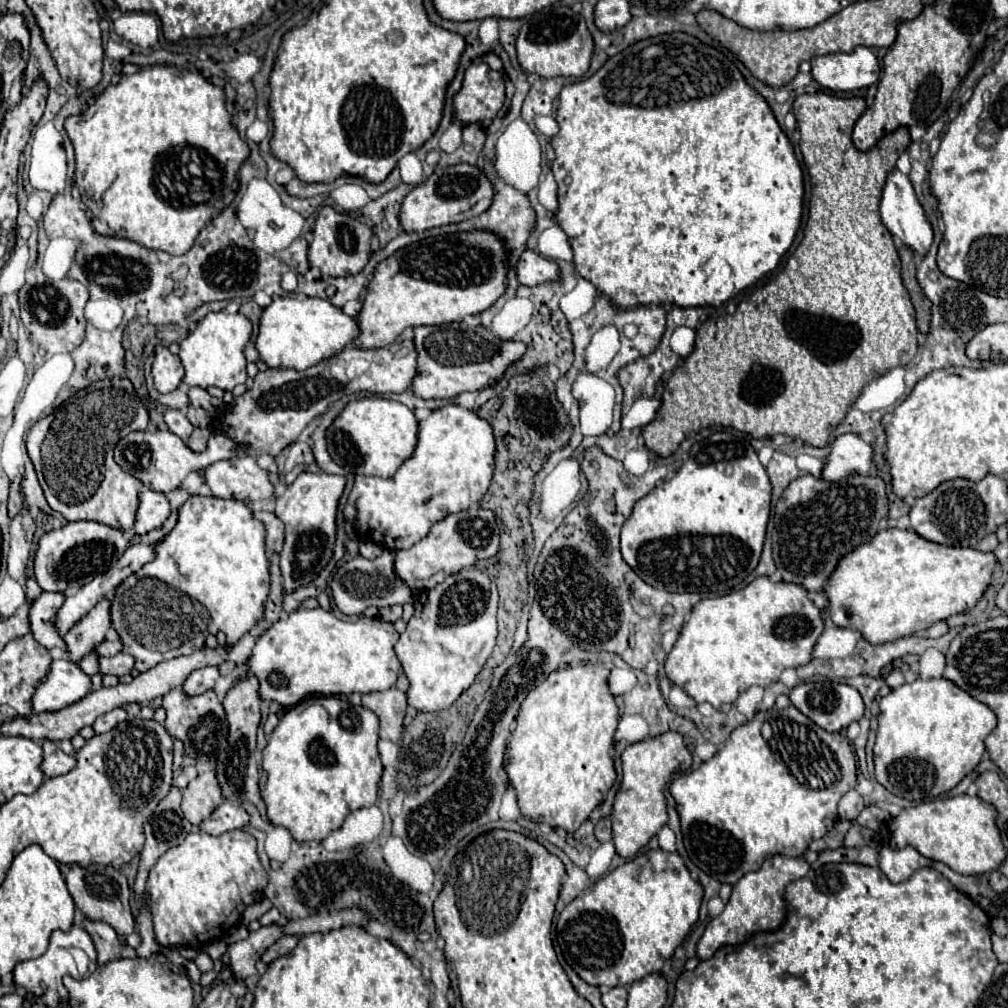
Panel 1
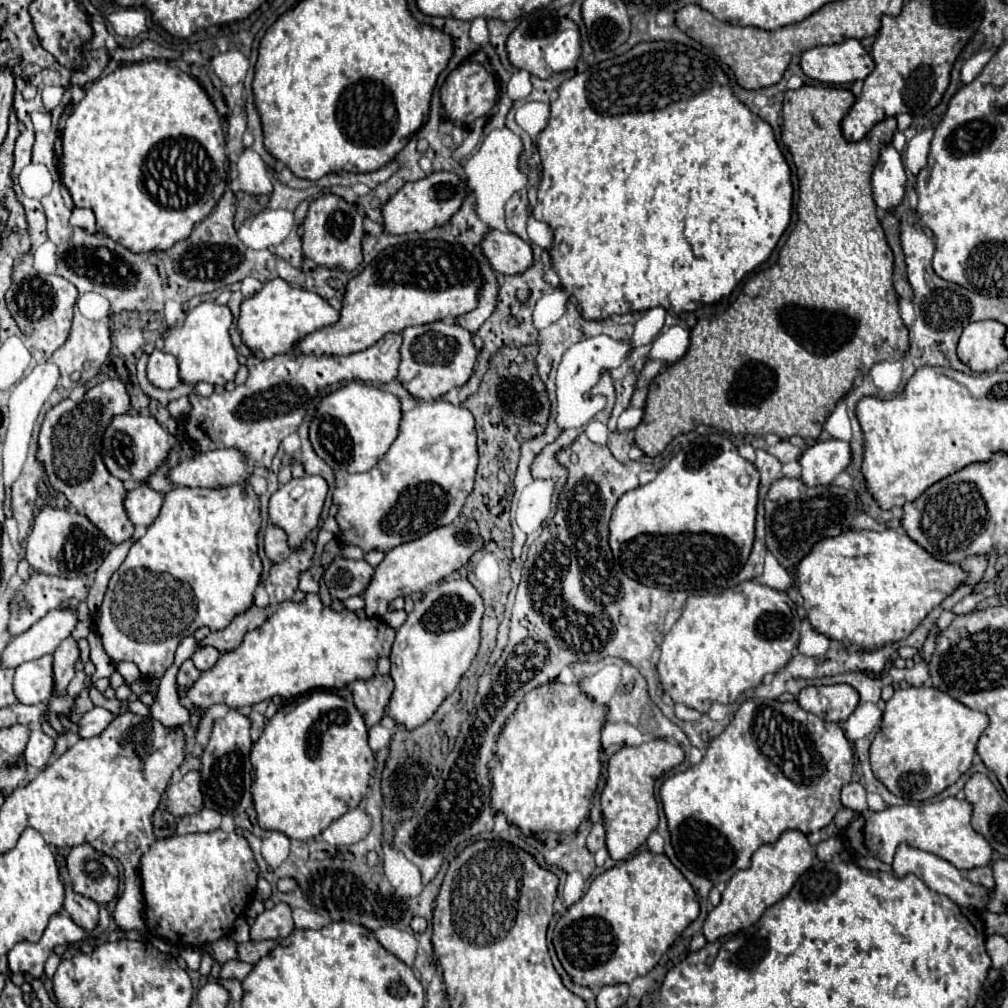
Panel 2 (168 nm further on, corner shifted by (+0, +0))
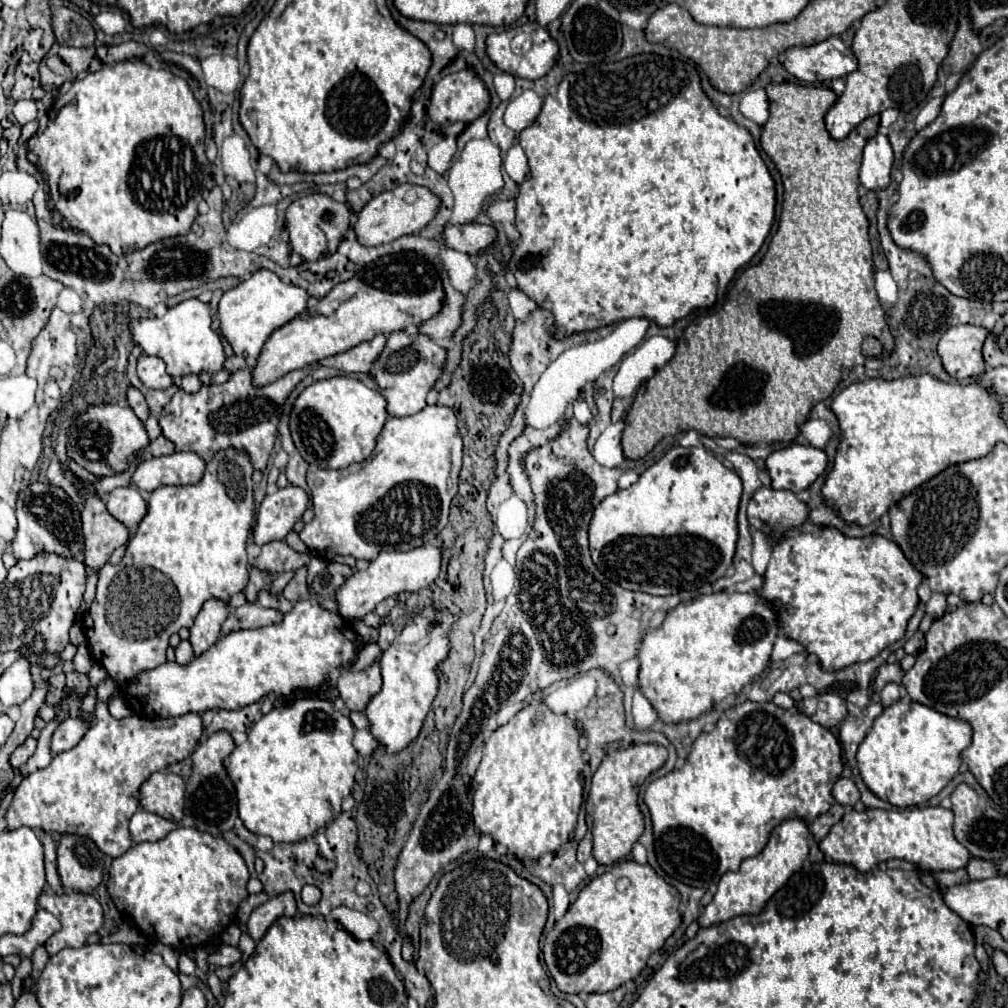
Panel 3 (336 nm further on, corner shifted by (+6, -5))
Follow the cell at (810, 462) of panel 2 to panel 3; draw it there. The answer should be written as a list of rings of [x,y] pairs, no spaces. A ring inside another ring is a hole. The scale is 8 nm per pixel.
[[[792,444],[776,450],[766,460],[766,470],[772,478],[772,488],[802,492],[828,468],[828,456],[814,446]]]

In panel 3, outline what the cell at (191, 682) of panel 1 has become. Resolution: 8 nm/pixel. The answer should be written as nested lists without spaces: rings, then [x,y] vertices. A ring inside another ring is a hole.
[[[208,600],[200,614],[196,616],[194,626],[190,628],[190,644],[194,648],[194,656],[206,652],[220,638],[220,626],[226,620],[230,608],[220,600]]]

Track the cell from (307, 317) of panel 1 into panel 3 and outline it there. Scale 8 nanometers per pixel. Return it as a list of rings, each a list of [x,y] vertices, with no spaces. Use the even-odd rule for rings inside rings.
[[[262,268],[254,272],[246,282],[240,282],[236,288],[224,292],[218,308],[220,330],[238,356],[248,356],[250,360],[256,360],[264,344],[268,342],[268,336],[272,336],[276,328],[282,328],[306,310],[308,294],[302,288],[294,284],[284,284],[274,272]]]

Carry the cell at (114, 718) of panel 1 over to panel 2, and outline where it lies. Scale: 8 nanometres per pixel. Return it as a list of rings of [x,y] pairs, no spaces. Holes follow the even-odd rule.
[[[104,707],[90,709],[88,713],[82,715],[82,719],[78,723],[78,737],[88,739],[88,737],[94,737],[94,735],[100,735],[110,725],[112,719],[114,719],[114,715]]]

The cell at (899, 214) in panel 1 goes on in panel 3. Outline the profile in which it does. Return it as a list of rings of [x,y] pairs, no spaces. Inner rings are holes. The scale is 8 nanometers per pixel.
[[[876,134],[864,146],[864,160],[860,168],[860,184],[866,190],[884,190],[890,186],[894,152],[886,136]]]

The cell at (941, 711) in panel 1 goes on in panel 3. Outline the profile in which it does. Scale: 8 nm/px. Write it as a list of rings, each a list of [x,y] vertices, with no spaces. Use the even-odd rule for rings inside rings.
[[[894,702],[874,720],[872,730],[858,746],[856,760],[866,786],[882,800],[910,808],[936,796],[960,770],[960,754],[972,742],[972,726],[940,714],[920,702]]]

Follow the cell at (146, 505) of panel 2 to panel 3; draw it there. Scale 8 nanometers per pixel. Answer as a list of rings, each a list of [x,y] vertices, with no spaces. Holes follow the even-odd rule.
[[[136,486],[116,488],[114,492],[110,492],[106,500],[106,508],[116,520],[126,524],[128,528],[140,524],[140,520],[144,518],[144,512],[148,512],[148,504],[144,502]]]

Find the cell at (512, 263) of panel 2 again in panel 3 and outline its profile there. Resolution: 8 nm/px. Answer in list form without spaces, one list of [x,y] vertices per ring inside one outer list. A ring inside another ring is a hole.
[[[464,224],[464,226],[450,226],[444,232],[446,236],[446,246],[456,248],[464,254],[482,254],[490,244],[498,240],[496,228],[494,226],[484,226],[484,224]]]

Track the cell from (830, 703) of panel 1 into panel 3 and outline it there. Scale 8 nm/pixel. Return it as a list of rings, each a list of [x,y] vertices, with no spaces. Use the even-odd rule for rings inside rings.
[[[828,692],[812,696],[810,700],[806,700],[806,706],[802,704],[802,700],[798,700],[796,706],[800,712],[806,712],[814,722],[822,724],[824,728],[838,726],[848,714],[846,700],[840,698],[838,694],[828,694]]]

